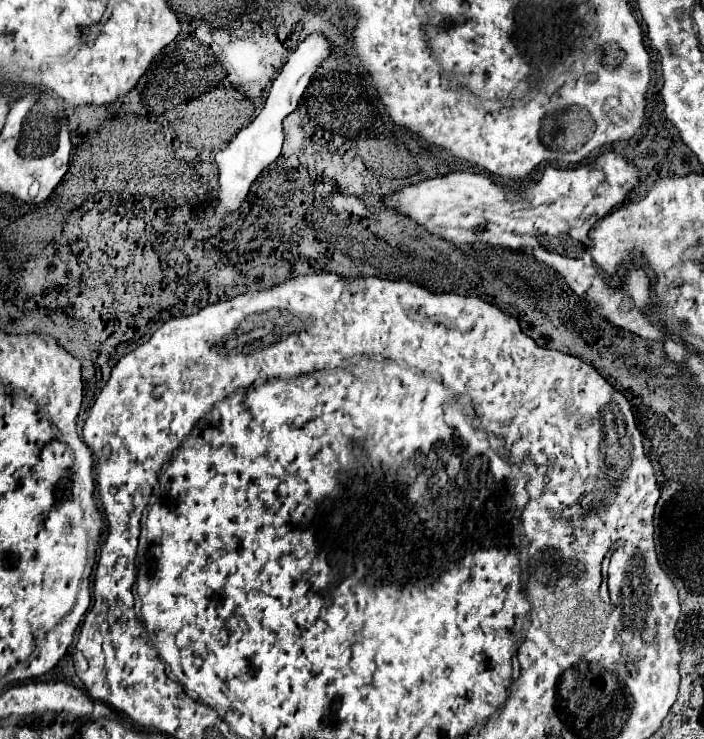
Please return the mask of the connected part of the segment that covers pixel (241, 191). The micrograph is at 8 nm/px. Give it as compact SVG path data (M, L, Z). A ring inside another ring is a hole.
M315 33L311 37L307 37L295 53L291 53L291 57L287 59L285 67L281 69L279 77L275 79L271 91L269 91L269 97L265 101L265 107L263 111L255 117L255 121L241 129L235 139L223 149L217 153L215 157L215 163L219 167L219 193L217 193L217 205L213 209L213 213L221 219L225 219L227 215L231 215L233 211L237 211L241 207L241 203L245 201L249 189L251 189L251 183L257 179L257 175L267 167L271 165L279 153L281 153L281 145L283 145L283 129L281 129L281 121L293 113L299 105L299 99L305 91L305 87L309 85L309 79L311 75L317 71L317 67L329 57L329 45L327 45L327 39L325 35L321 33Z

